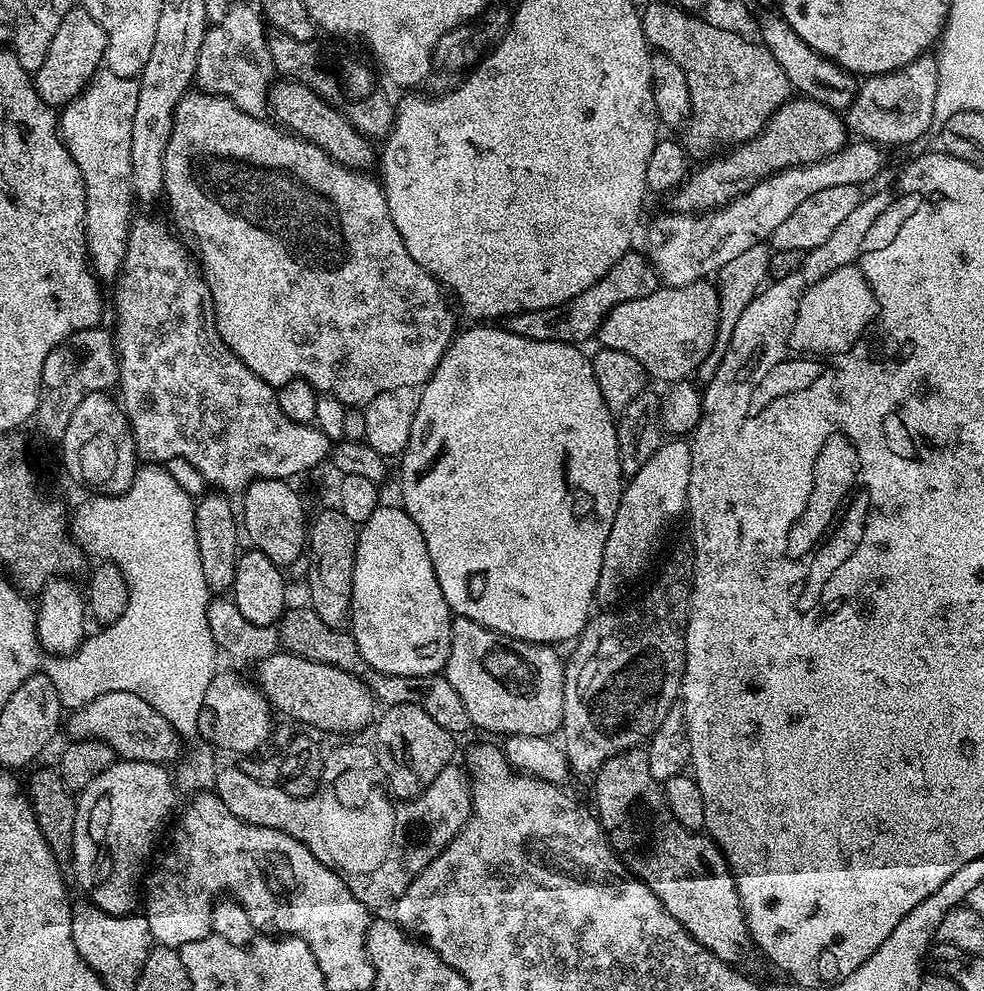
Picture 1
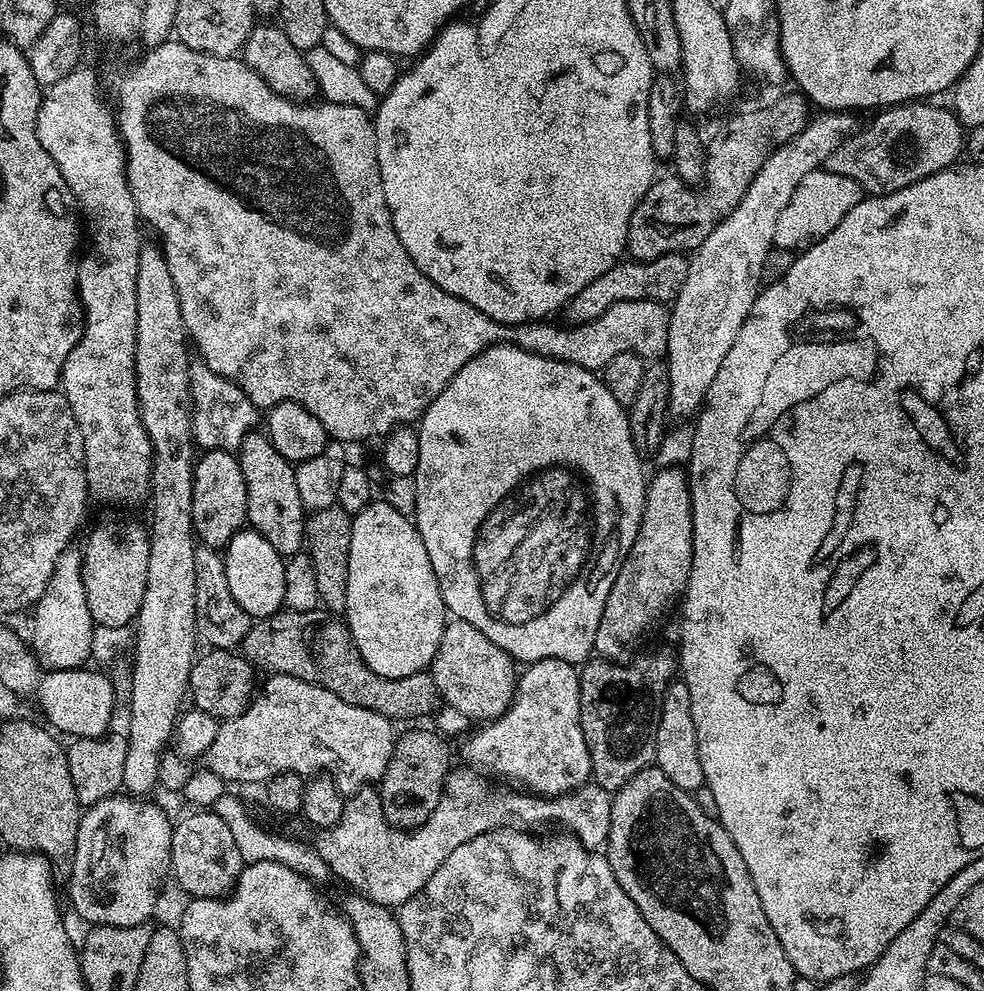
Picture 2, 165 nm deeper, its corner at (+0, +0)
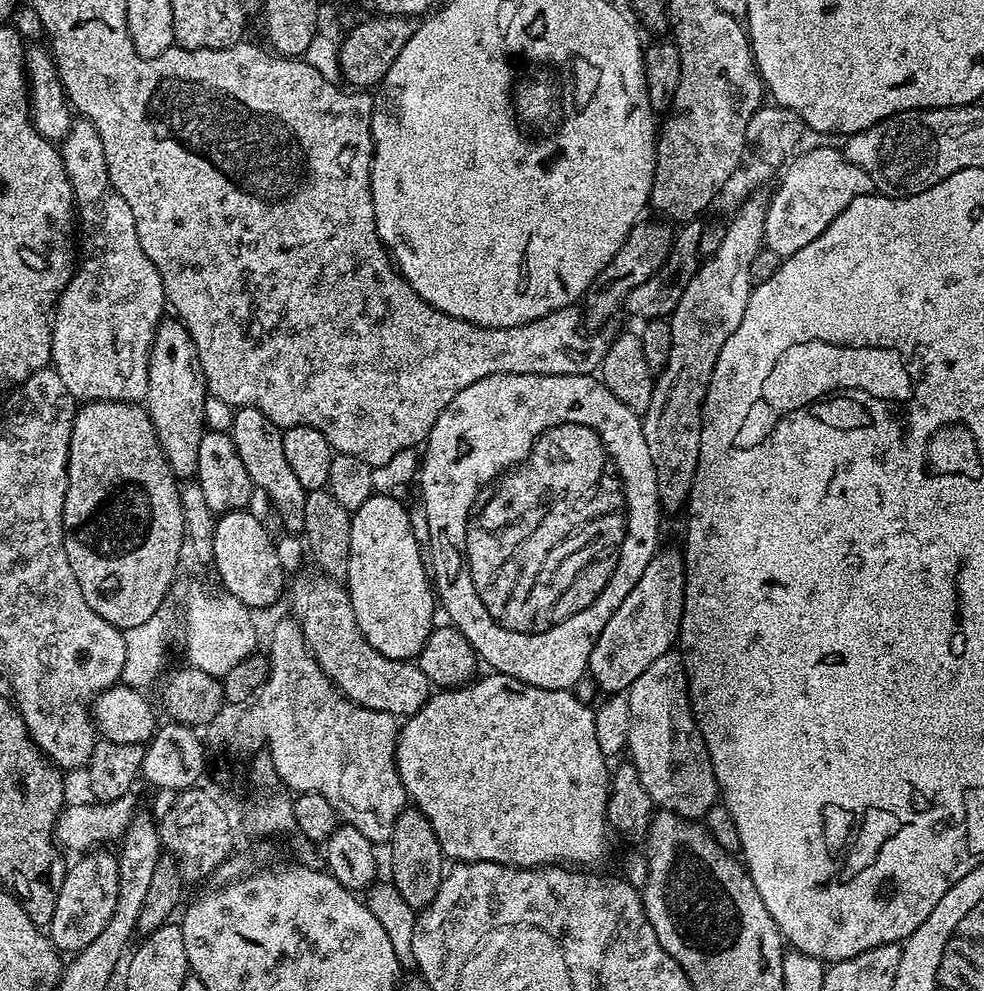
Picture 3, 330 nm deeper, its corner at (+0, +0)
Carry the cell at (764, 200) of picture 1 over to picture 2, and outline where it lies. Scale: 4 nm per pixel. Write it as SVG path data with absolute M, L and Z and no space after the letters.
M909 102L877 111L868 125L861 127L852 136L830 154L826 165L834 174L846 174L846 178L854 178L864 188L865 193L874 196L894 194L930 174L940 172L944 168L953 167L961 159L965 151L966 128L956 117L951 107L939 108L936 102Z

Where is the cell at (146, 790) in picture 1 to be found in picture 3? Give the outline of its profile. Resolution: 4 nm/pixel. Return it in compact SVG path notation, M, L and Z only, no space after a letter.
M93 850L81 855L76 865L69 867L64 874L62 890L54 906L54 918L50 925L50 939L61 953L75 954L82 951L102 930L114 914L118 902L118 884L120 882L120 861L108 850Z

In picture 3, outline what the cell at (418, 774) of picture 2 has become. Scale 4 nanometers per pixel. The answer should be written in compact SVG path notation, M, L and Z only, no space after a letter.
M415 806L405 807L404 813L394 826L394 834L390 841L392 848L392 876L390 883L402 894L406 906L414 909L425 908L434 902L434 894L438 890L446 871L446 857L438 838L434 834L434 826L420 813Z

